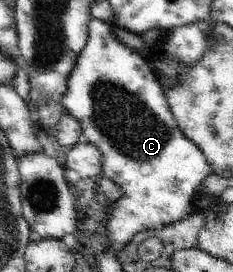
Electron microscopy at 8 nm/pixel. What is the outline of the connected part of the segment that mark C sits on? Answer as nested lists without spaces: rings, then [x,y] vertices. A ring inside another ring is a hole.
[[[97,19],[88,25],[86,46],[67,87],[62,106],[80,123],[83,140],[101,152],[104,176],[123,192],[112,205],[104,232],[115,253],[137,232],[163,229],[198,212],[198,188],[212,169],[201,150],[178,129],[150,64],[117,40],[111,25]]]

